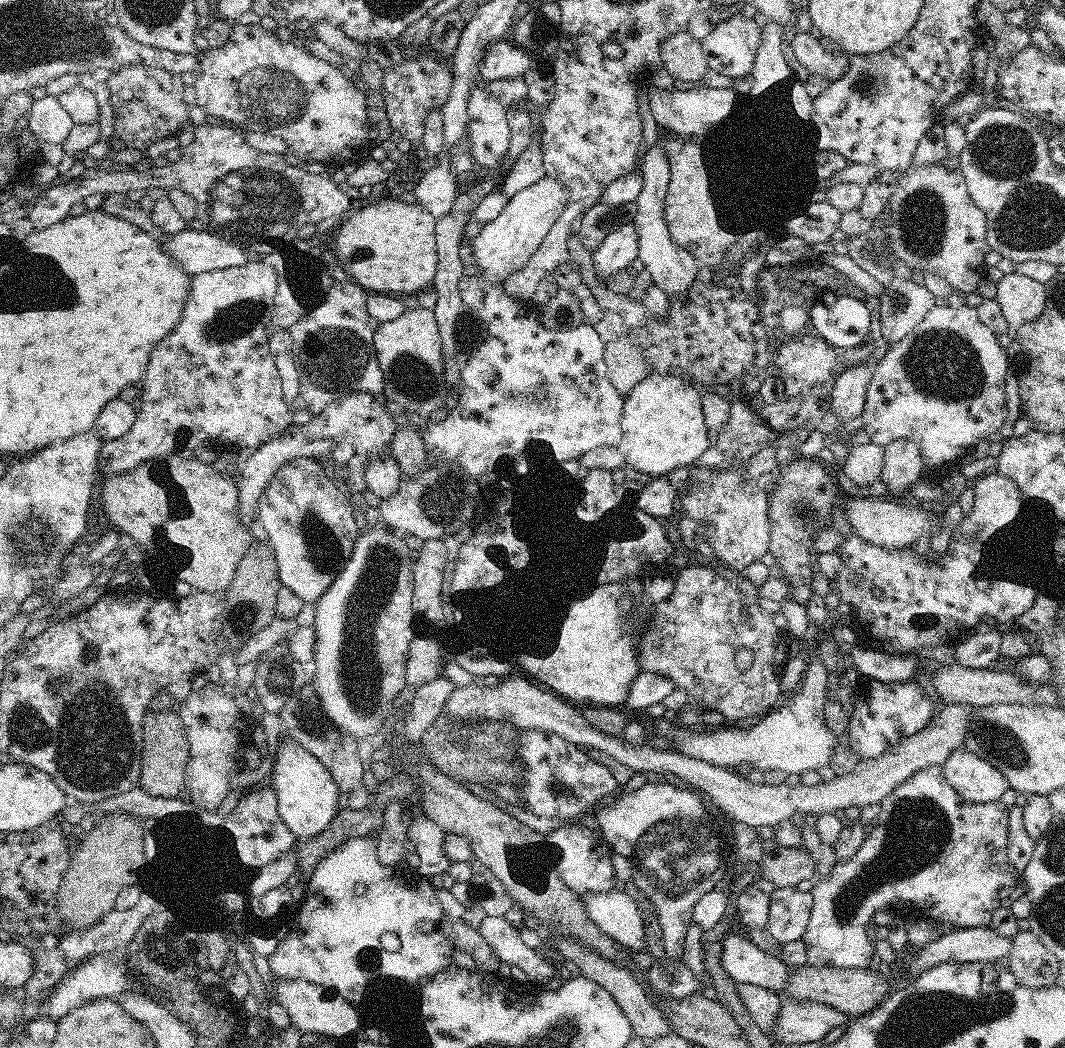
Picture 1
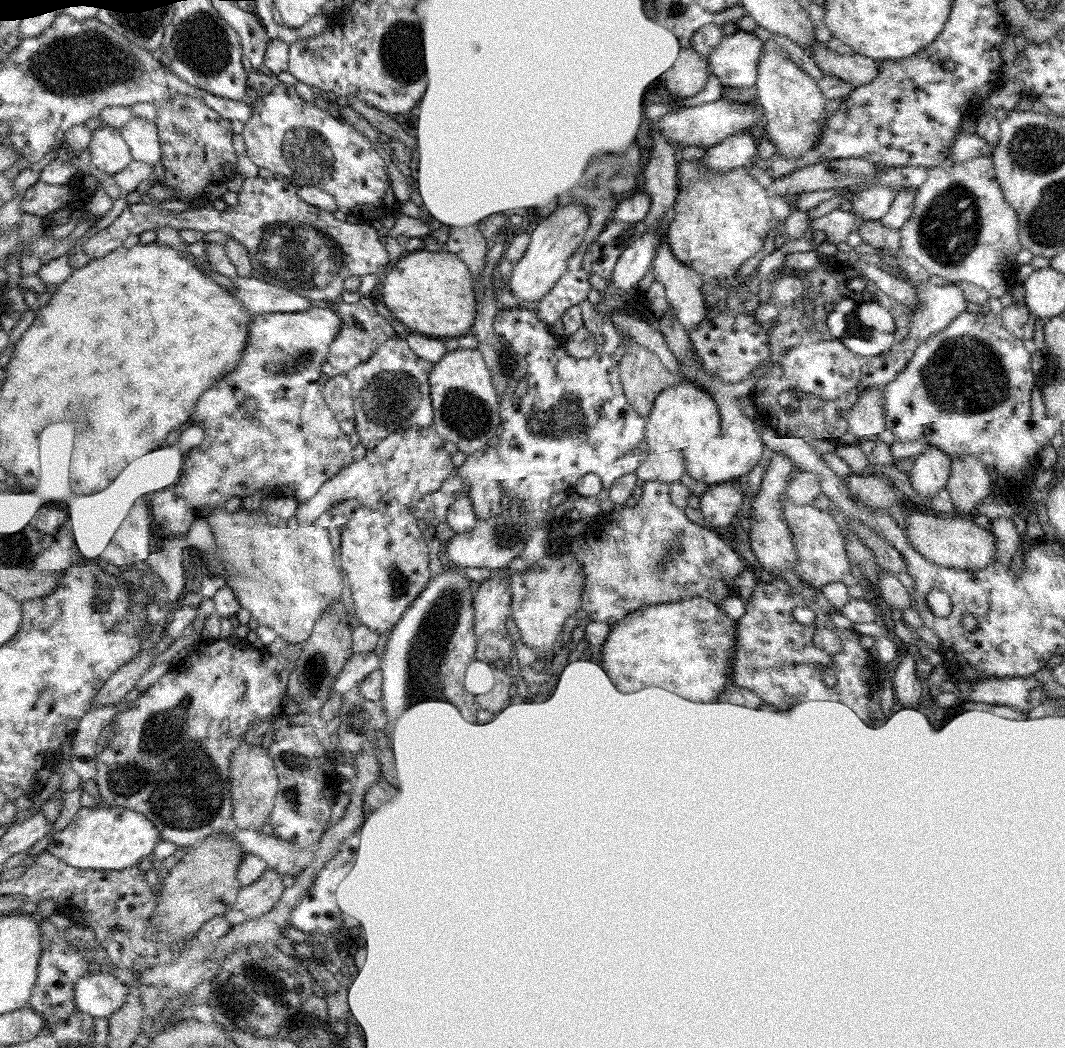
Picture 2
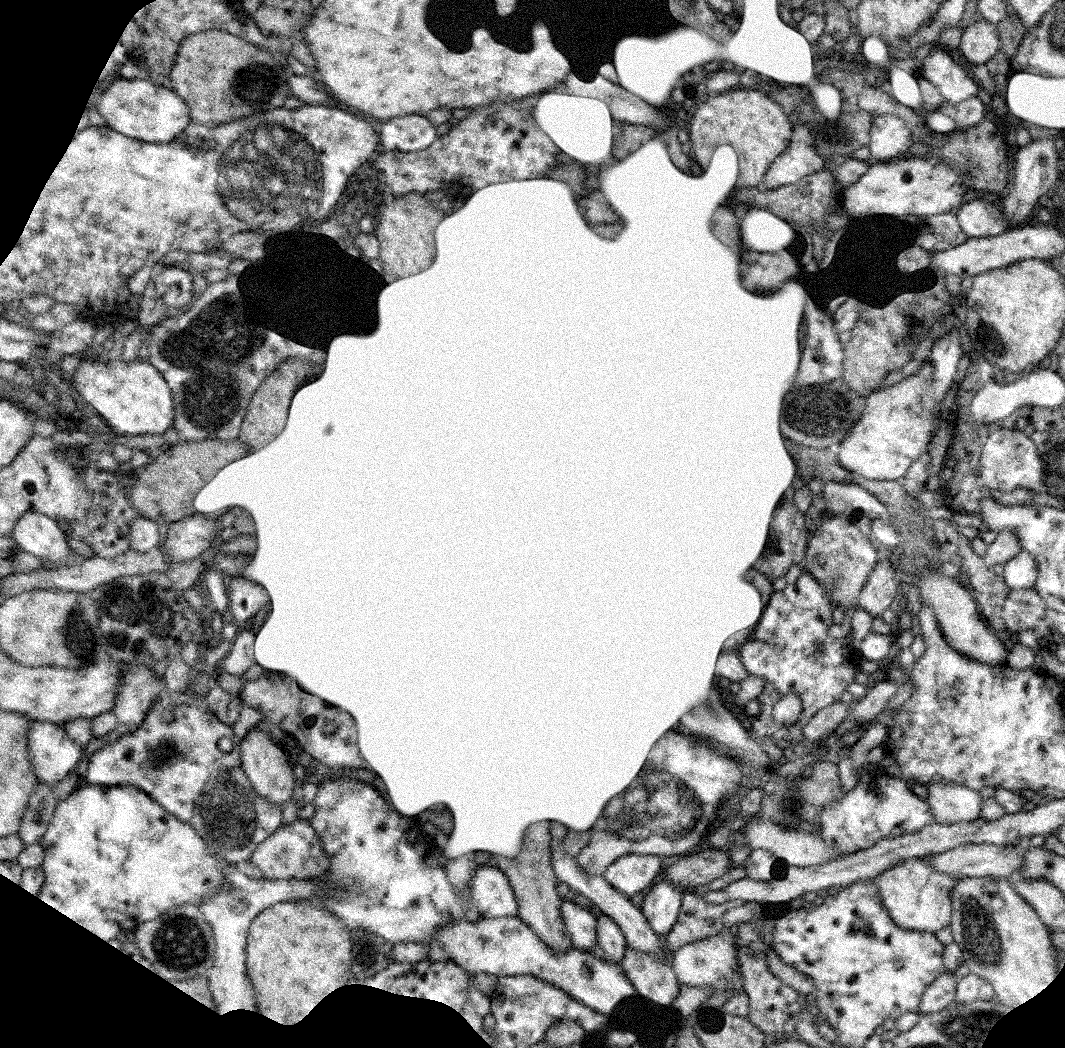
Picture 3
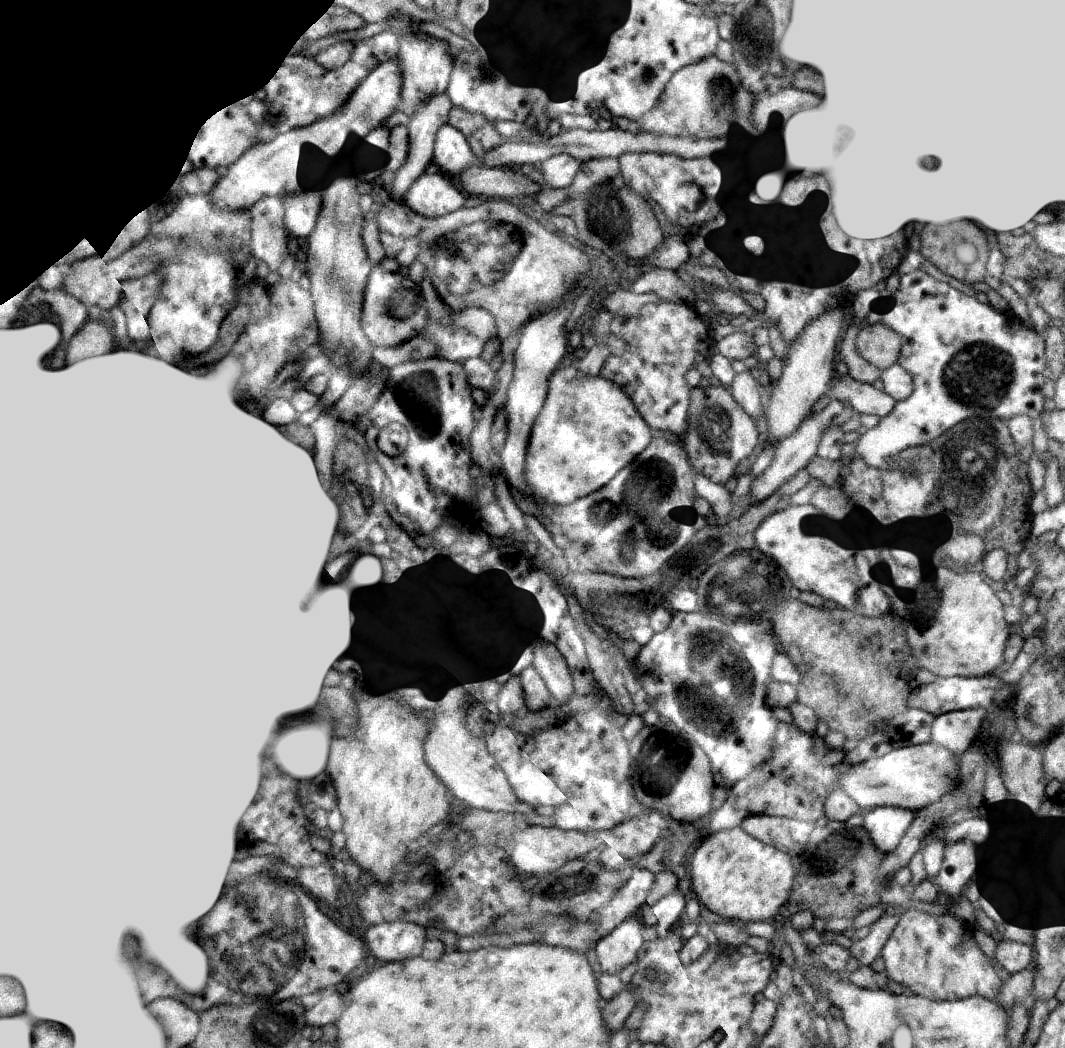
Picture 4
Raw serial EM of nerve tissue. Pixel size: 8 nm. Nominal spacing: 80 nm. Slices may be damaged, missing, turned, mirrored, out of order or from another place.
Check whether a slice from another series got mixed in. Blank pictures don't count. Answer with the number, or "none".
none

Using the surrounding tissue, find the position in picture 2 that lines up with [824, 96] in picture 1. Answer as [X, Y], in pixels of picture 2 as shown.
[842, 101]

